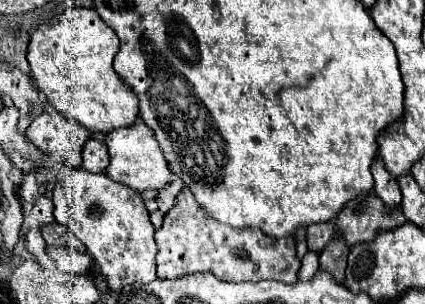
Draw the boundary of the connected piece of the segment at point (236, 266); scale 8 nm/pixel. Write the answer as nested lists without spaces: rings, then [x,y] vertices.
[[[183,187],[177,205],[165,215],[163,227],[155,233],[159,247],[157,277],[177,279],[189,273],[209,271],[223,281],[261,281],[275,279],[283,283],[297,283],[301,259],[295,251],[293,237],[265,237],[259,229],[231,229],[213,221],[195,201],[189,187]]]

